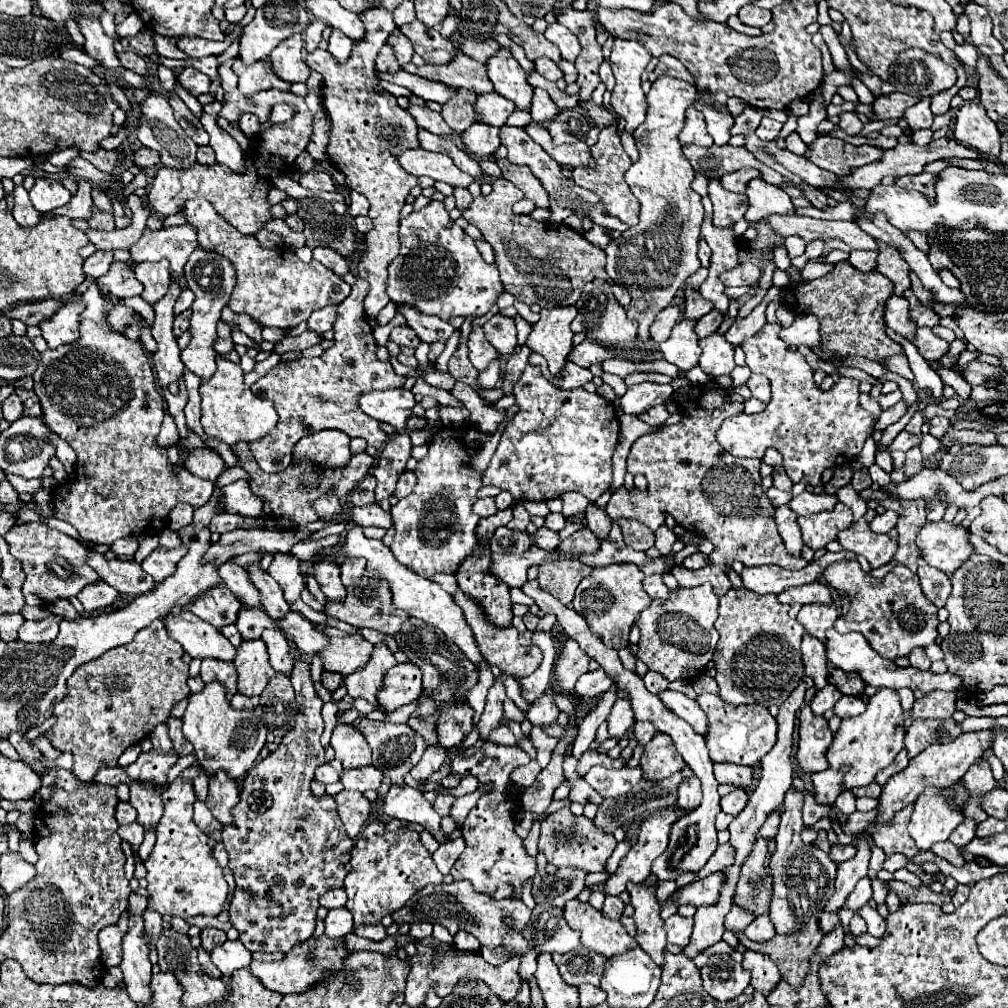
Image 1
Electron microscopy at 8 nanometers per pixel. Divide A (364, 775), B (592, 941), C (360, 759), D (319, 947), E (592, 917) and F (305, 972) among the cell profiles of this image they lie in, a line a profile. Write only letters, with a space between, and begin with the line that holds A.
A
B E
C
D F

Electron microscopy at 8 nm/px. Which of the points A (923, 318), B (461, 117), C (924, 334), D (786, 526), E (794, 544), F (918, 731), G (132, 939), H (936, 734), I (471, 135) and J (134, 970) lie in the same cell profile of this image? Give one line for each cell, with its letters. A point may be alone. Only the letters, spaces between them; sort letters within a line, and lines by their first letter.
A
B
C
D E
F H
G J
I

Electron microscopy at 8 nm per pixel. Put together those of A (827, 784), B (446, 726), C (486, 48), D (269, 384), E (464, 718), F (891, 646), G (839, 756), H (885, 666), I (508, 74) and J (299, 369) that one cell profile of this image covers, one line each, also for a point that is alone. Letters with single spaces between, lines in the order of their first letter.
A
B E
C
D J
F
G
H
I

